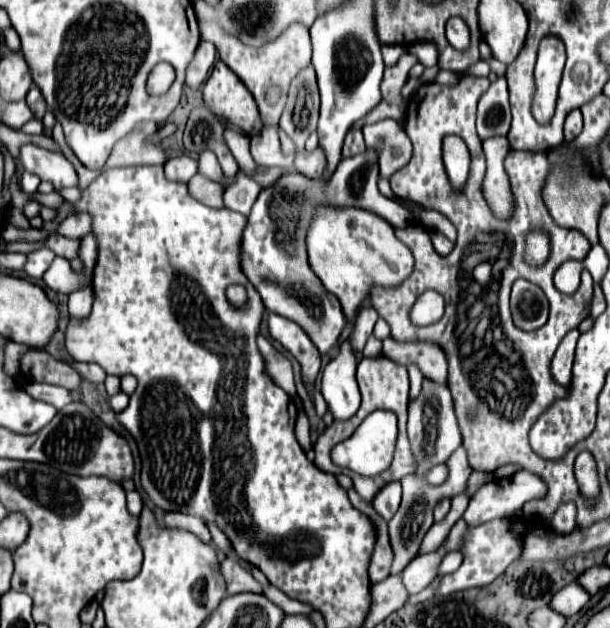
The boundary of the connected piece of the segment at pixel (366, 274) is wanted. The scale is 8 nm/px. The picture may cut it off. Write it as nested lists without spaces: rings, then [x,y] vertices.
[[[318,204],[308,226],[306,250],[308,250],[308,262],[310,262],[312,272],[322,280],[324,288],[340,300],[342,310],[348,320],[354,320],[358,308],[364,304],[364,298],[368,296],[374,284],[398,286],[404,278],[408,278],[414,266],[412,252],[402,242],[396,242],[394,228],[378,214],[368,212],[364,208],[338,208],[330,204]]]

